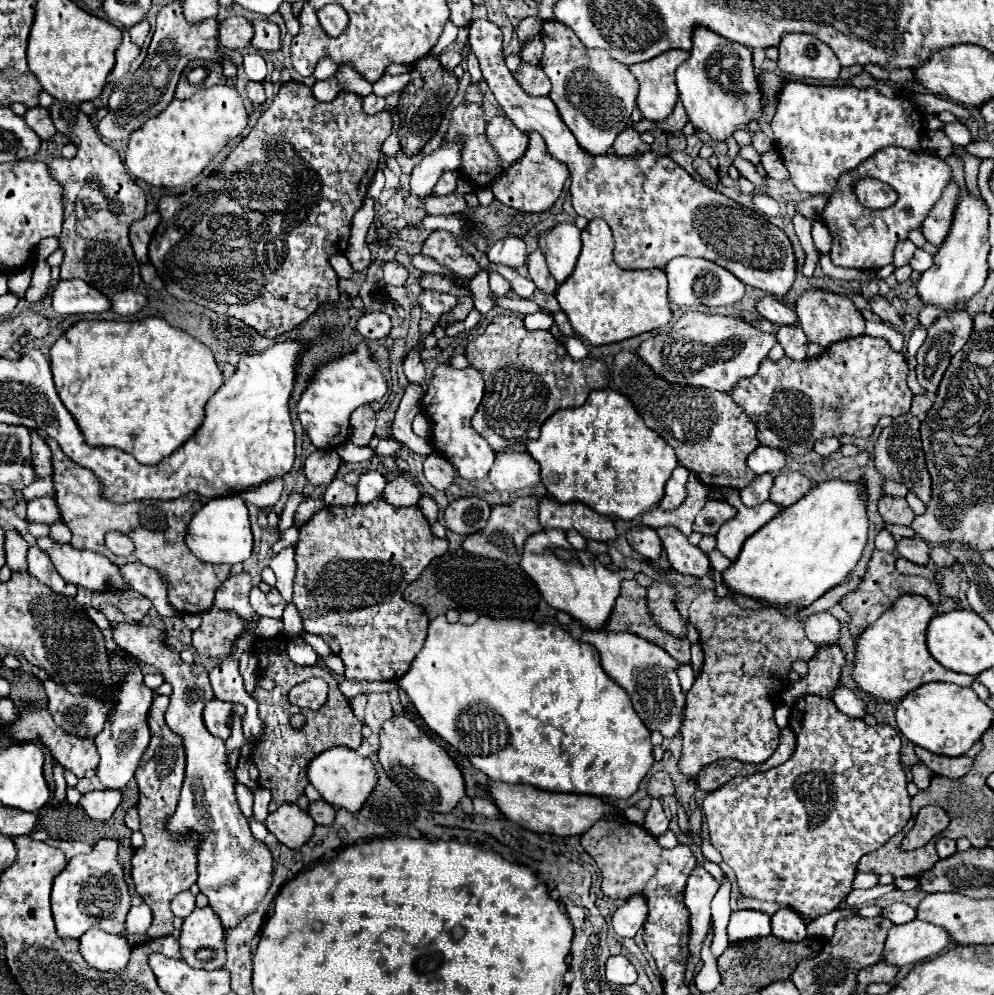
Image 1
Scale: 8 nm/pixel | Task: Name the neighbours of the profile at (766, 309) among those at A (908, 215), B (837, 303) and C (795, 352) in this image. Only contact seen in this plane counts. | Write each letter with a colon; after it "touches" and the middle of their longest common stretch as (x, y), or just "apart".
A: apart
B: touches (796, 315)
C: touches (787, 324)

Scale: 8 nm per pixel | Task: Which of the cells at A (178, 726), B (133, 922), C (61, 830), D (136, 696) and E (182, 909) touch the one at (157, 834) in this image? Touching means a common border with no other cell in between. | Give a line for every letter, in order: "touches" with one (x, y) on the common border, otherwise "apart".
A: touches (180, 793)
B: touches (152, 915)
C: touches (138, 790)
D: touches (150, 736)
E: touches (172, 900)

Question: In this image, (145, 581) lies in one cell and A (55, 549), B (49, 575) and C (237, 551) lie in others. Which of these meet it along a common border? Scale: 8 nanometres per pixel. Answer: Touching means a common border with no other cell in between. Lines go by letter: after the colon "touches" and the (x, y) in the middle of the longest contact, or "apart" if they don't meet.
A: touches (123, 578)
B: apart
C: apart

